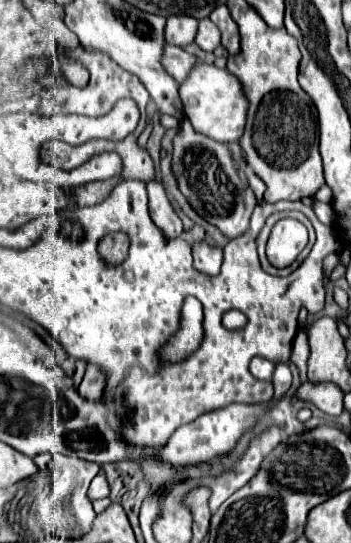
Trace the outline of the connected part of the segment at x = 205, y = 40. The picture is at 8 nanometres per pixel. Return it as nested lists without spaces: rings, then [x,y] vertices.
[[[210,19],[198,21],[198,31],[196,31],[194,43],[200,49],[204,49],[204,51],[214,51],[220,45],[220,31],[218,31],[218,27]]]

